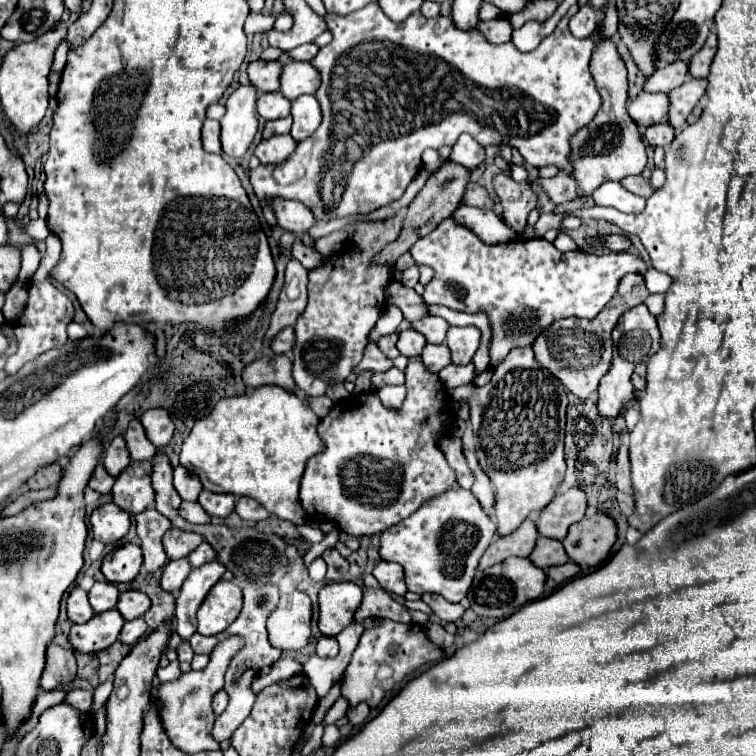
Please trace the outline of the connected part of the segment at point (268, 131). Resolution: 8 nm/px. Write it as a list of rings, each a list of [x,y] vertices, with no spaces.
[[[291,116],[287,118],[281,118],[281,120],[269,120],[265,124],[265,130],[263,130],[263,136],[273,136],[273,134],[289,134],[291,130]]]

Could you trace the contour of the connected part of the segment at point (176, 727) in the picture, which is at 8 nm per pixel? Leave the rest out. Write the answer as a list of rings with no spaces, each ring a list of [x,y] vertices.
[[[227,638],[219,642],[219,646],[215,646],[215,650],[211,652],[211,660],[203,672],[187,672],[183,674],[183,678],[175,682],[161,684],[157,692],[153,694],[159,706],[159,720],[163,722],[163,728],[171,744],[175,744],[175,748],[183,750],[185,754],[195,754],[201,750],[219,750],[219,744],[211,736],[213,722],[215,722],[215,714],[211,710],[211,698],[215,692],[223,688],[223,676],[227,670],[227,662],[233,658],[239,646],[243,646],[241,638]]]

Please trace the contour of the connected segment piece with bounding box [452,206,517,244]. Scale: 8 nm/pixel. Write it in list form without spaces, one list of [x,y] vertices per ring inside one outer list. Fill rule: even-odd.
[[[459,206],[452,217],[458,221],[464,220],[464,226],[479,234],[479,238],[487,244],[501,244],[517,238],[517,232],[509,230],[509,226],[503,220],[499,220],[491,210]]]

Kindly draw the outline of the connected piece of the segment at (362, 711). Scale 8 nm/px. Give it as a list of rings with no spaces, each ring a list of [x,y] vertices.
[[[357,704],[355,708],[349,708],[349,712],[347,712],[347,718],[353,726],[363,724],[367,720],[367,716],[369,716],[369,706],[367,704]]]

